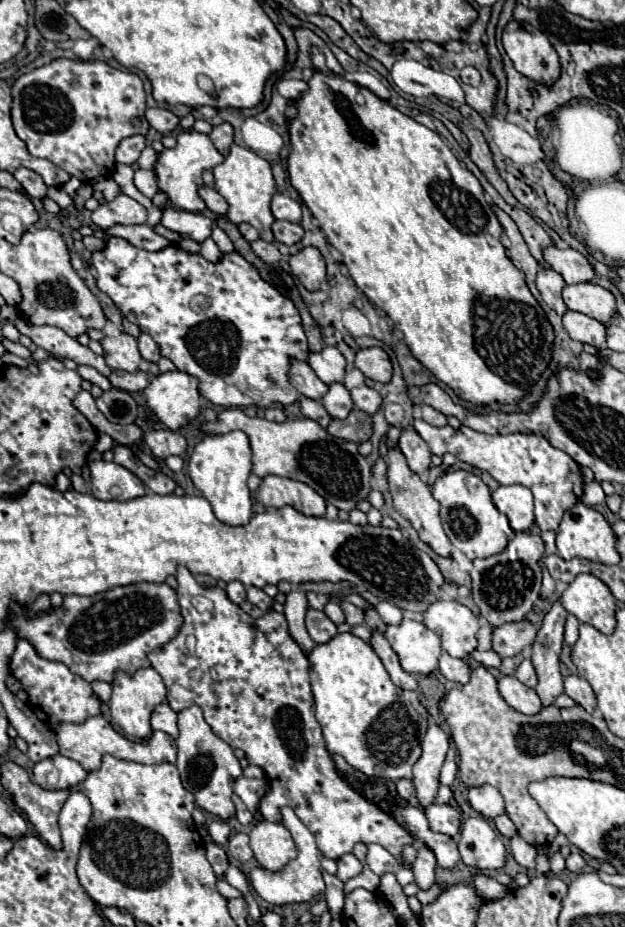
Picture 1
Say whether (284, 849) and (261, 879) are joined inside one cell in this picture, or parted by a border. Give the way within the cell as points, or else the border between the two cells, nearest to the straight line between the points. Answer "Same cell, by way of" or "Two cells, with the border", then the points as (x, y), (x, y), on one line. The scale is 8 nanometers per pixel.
Two cells, with the border (259, 866), (267, 869), (269, 872), (278, 872), (290, 861), (297, 859), (298, 843), (293, 840), (286, 826), (281, 823)

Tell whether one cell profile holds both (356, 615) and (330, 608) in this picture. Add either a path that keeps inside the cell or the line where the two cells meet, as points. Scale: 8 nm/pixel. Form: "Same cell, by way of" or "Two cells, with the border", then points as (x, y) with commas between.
Two cells, with the border (337, 626), (346, 621), (346, 616), (344, 615), (344, 611), (342, 611), (342, 608), (340, 607), (340, 603)

